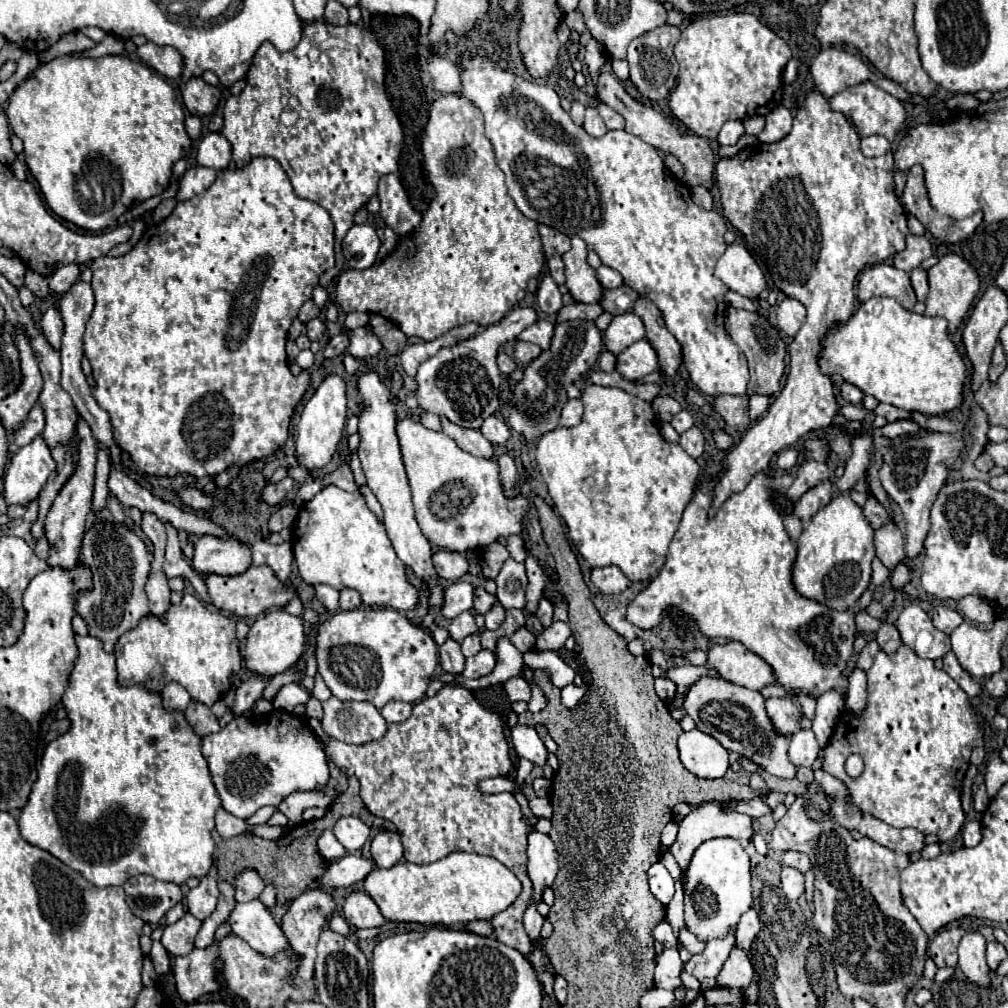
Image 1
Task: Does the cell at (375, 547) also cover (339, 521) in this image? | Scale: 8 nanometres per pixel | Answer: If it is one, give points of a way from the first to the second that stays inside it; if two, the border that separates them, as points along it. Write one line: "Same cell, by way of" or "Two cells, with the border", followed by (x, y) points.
Same cell, by way of (358, 524)

